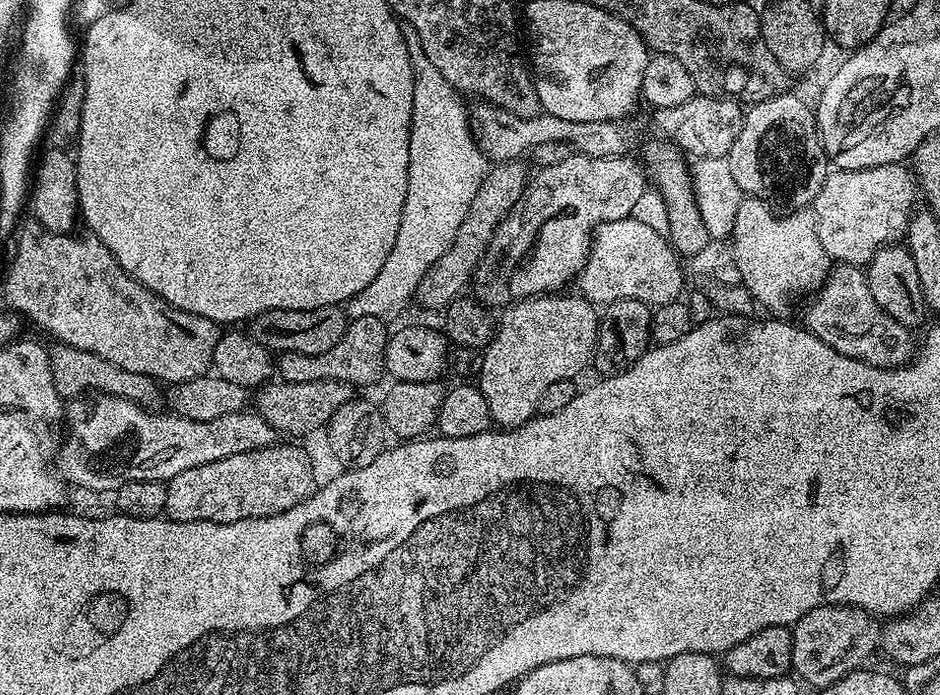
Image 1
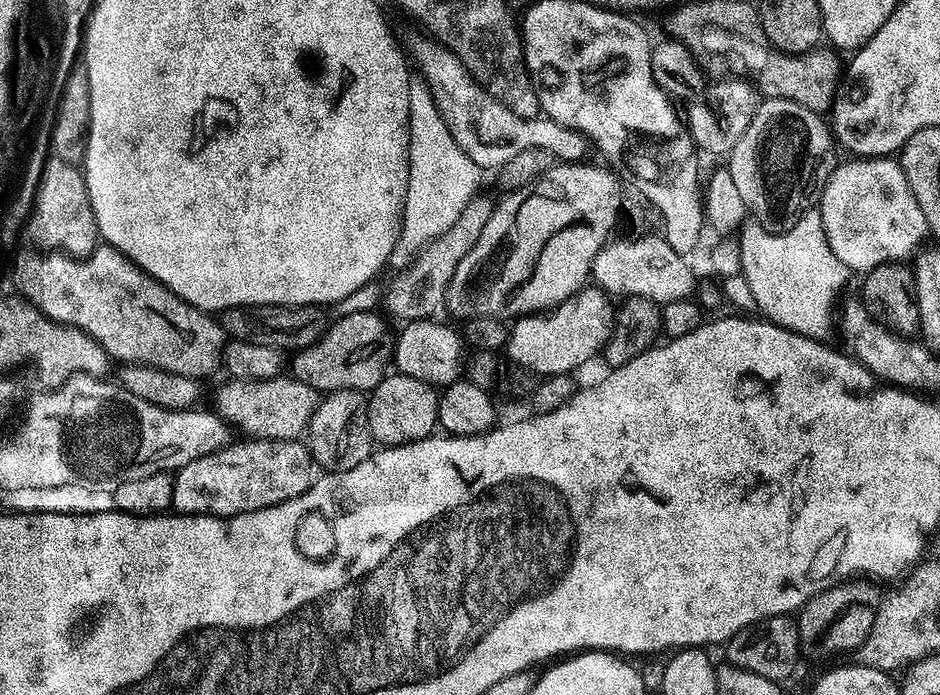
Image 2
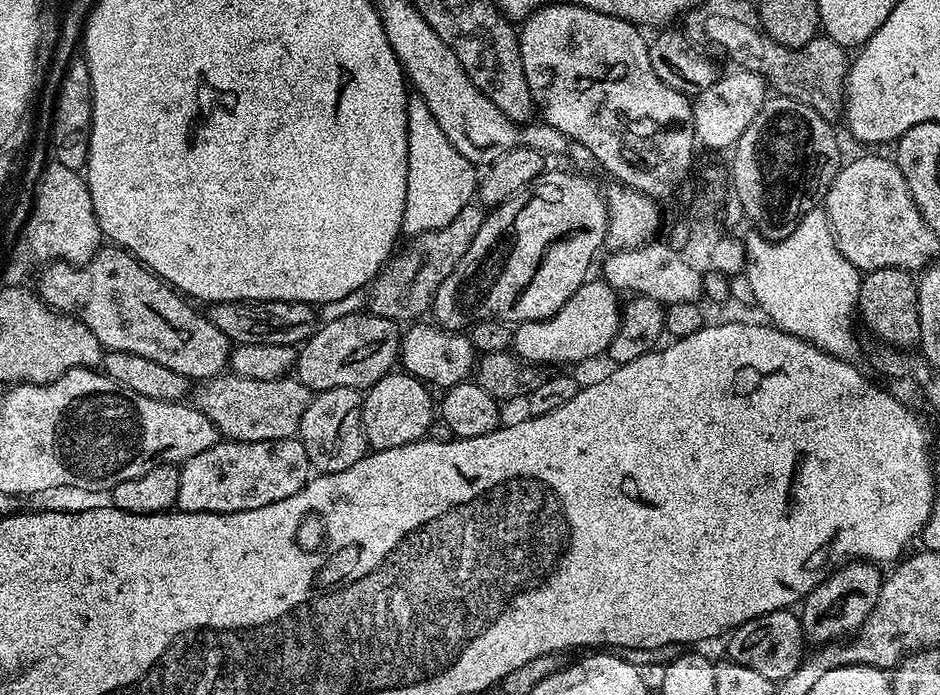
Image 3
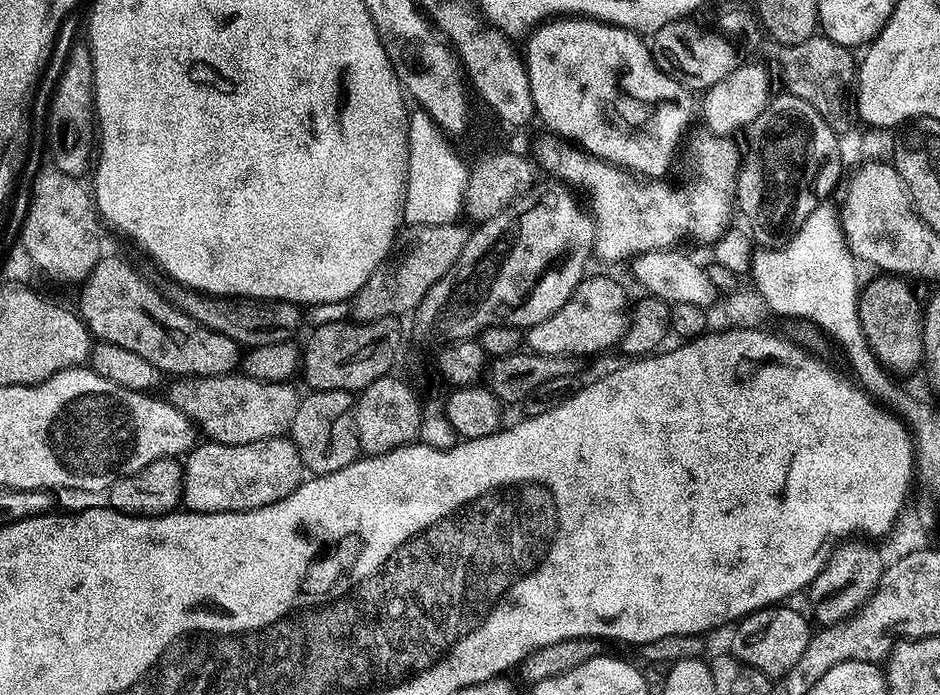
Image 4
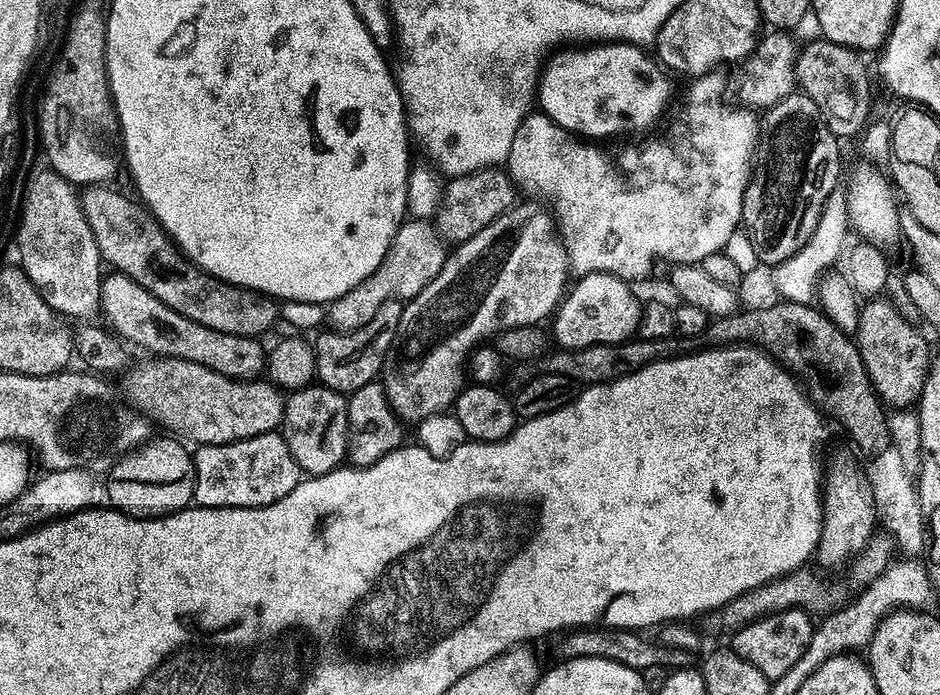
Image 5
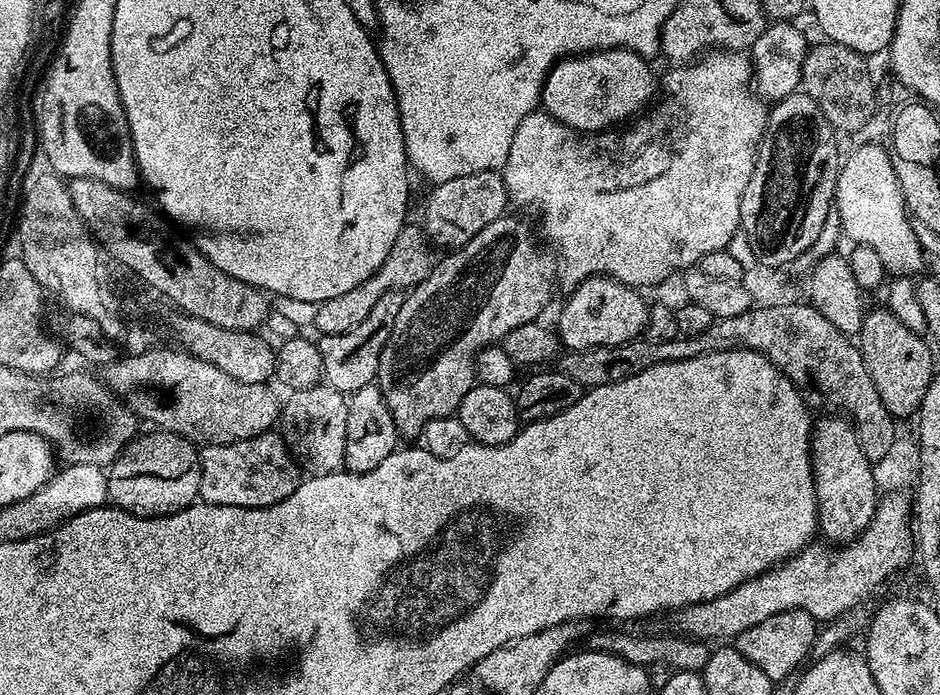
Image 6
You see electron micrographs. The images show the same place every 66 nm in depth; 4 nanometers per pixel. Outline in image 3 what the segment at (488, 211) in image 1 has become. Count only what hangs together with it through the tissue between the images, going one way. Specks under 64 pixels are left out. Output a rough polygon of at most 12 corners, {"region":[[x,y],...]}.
{"region":[[470,202],[371,281],[371,315],[419,321],[485,215]]}

